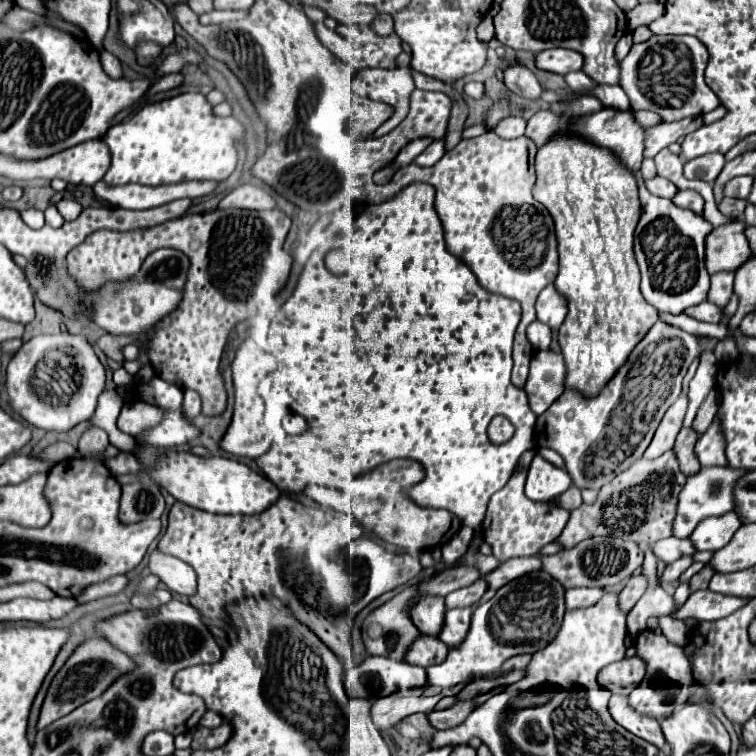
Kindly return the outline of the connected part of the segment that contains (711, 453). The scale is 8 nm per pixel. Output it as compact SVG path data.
M712 422L712 426L706 430L706 434L698 438L694 452L696 452L702 468L728 466L728 460L724 458L724 442L720 442L720 430L716 430L716 422Z

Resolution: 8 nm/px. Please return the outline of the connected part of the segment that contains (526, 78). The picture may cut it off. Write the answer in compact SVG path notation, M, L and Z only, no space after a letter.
M514 62L510 66L506 66L504 70L504 86L522 98L530 98L530 100L538 100L542 88L538 78L520 62Z

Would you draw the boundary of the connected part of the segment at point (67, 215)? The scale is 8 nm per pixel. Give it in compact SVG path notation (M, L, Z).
M62 198L56 204L56 208L58 208L58 212L62 214L64 220L76 220L80 216L80 212L82 212L82 206L76 200L66 200L66 198Z

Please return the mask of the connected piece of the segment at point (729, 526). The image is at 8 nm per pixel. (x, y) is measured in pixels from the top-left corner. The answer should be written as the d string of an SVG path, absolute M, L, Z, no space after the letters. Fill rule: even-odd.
M734 512L716 516L716 518L704 518L704 522L700 522L696 526L696 530L690 534L690 540L694 544L696 550L720 550L724 548L732 534L740 528L740 520L736 518Z

